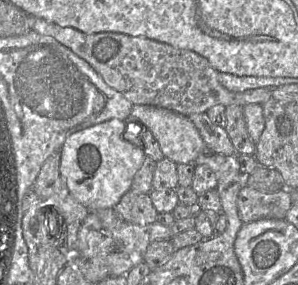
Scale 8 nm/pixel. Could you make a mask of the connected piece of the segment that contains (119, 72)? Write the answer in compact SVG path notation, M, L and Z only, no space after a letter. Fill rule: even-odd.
M29 16L31 30L50 36L85 60L111 88L120 92L133 105L152 105L184 116L206 113L214 105L265 103L277 87L261 87L244 92L231 92L218 80L218 71L194 51L177 48L144 36L123 32L84 32Z

